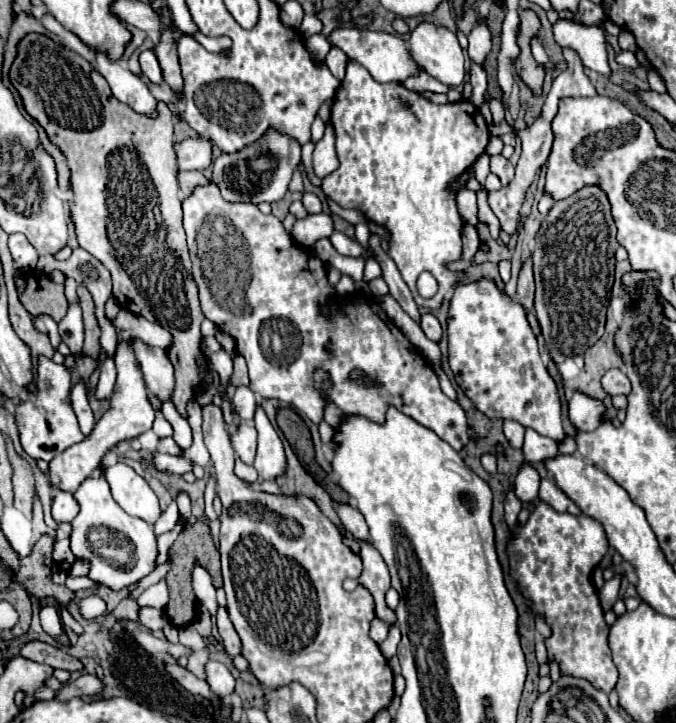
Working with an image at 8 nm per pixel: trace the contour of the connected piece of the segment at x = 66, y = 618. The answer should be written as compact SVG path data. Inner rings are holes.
M64 607L60 608L60 617L64 626L70 627L77 635L81 635L84 632L82 625Z

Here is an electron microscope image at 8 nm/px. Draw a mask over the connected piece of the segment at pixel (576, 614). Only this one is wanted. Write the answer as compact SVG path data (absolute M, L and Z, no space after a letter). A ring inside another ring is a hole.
M540 501L536 509L530 513L528 521L516 527L516 535L508 541L506 551L508 551L510 575L516 581L516 589L528 601L530 611L536 617L542 617L552 629L552 635L544 639L546 649L548 649L548 659L560 665L562 675L582 677L596 689L610 693L616 687L618 669L614 667L612 657L610 657L610 647L608 647L610 629L604 621L604 611L598 599L598 591L594 591L594 583L592 583L592 571L602 561L604 553L608 551L608 541L606 541L602 525L590 519L588 515L558 513Z

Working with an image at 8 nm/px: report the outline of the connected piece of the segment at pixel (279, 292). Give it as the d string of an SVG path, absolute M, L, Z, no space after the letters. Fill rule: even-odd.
M212 181L208 185L198 185L192 195L182 201L182 211L192 257L192 273L200 289L202 313L220 331L236 339L236 351L246 359L250 371L248 387L256 393L256 397L278 399L310 421L318 423L324 413L324 395L314 389L312 373L316 367L322 367L332 375L334 381L330 397L344 413L360 413L376 423L384 423L386 407L396 405L402 413L432 429L456 451L468 443L470 437L464 409L442 393L438 377L428 367L420 351L402 335L388 315L382 313L372 297L358 297L358 307L350 305L346 299L336 299L334 287L330 287L326 281L326 265L308 249L302 251L302 247L296 243L292 245L292 237L284 231L282 221L278 221L272 213L264 215L252 203L224 201L218 185ZM324 301L336 301L338 305L338 313L332 319L320 315L320 303ZM326 343L332 345L332 355L324 351ZM350 369L362 369L382 387L376 389L348 381Z

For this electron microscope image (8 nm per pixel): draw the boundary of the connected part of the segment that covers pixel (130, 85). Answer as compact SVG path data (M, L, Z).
M126 46L125 52L119 61L112 61L106 53L98 53L96 69L104 75L104 79L108 81L108 85L112 89L112 95L118 101L128 103L138 113L146 113L146 115L154 117L156 99L150 95L150 91L142 83L142 79L128 69L127 61L133 51L134 48Z

